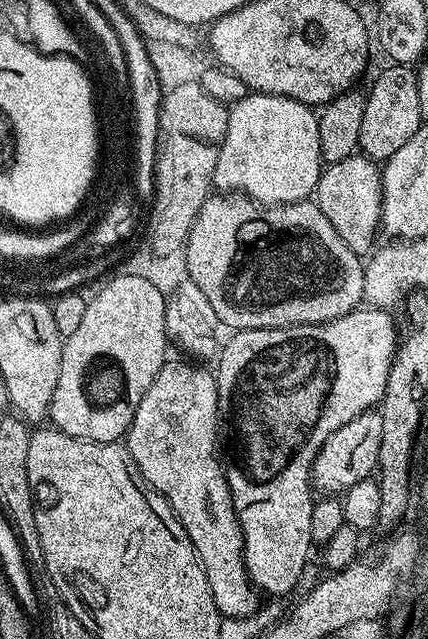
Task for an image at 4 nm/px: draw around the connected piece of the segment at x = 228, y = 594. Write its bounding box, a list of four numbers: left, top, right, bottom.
[124,361,260,619]

